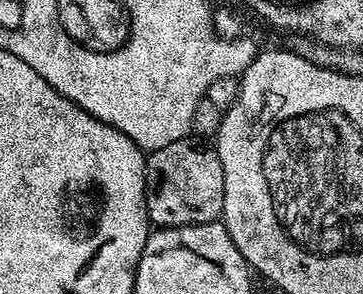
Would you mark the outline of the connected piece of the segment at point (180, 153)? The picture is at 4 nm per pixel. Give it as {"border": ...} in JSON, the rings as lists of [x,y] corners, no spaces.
{"border":[[[187,138],[180,142],[172,142],[172,146],[164,146],[146,156],[146,217],[150,219],[151,225],[155,229],[180,228],[182,226],[192,226],[193,224],[213,224],[221,217],[222,207],[224,206],[224,166],[220,166],[217,151],[211,145],[209,148],[206,144],[209,143],[198,138]]]}

